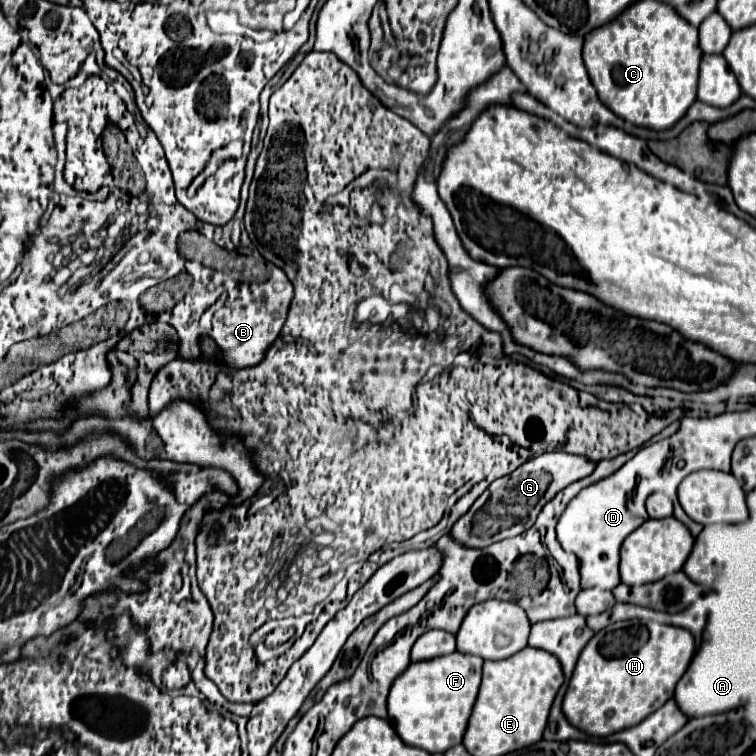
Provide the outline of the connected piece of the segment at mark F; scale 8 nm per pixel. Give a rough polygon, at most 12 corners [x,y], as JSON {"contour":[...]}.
{"contour":[[454,651],[394,679],[388,721],[428,753],[462,743],[482,659]]}

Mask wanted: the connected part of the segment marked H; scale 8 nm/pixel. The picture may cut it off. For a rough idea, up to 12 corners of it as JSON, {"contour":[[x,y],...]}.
{"contour":[[612,623],[582,649],[564,717],[594,737],[674,695],[682,627]]}

